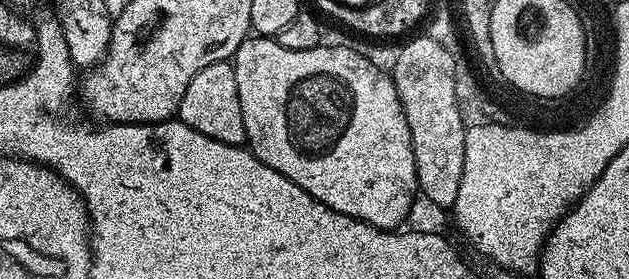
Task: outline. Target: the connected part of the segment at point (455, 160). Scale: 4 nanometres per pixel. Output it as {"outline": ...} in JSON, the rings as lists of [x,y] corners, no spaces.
{"outline":[[[428,34],[416,40],[408,39],[403,49],[395,56],[395,69],[389,75],[395,82],[395,89],[405,110],[405,122],[409,122],[409,134],[413,142],[413,162],[417,170],[419,192],[431,204],[439,208],[454,209],[457,193],[461,191],[461,170],[465,170],[465,134],[461,110],[458,108],[457,95],[454,93],[454,59],[449,48]]]}

